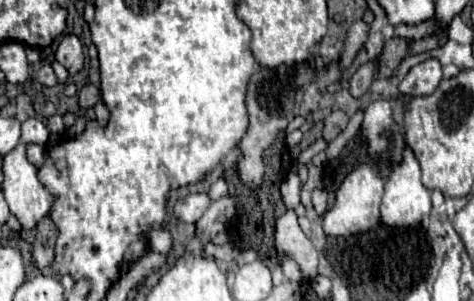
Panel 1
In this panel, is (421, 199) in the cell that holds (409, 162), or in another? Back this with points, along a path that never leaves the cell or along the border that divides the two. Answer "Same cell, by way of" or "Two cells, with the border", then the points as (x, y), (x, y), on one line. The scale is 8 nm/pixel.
Same cell, by way of (414, 182)

